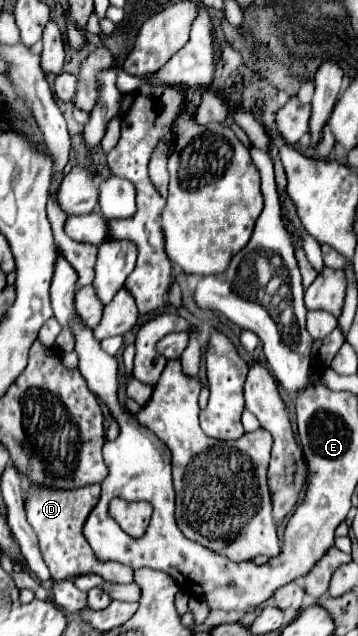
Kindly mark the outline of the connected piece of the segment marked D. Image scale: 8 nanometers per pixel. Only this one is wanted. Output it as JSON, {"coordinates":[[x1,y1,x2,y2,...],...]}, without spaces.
{"coordinates":[[25,485,25,515,27,523,33,527,43,561,51,571,53,581,65,581,87,573,99,573,107,581,131,583,133,571,123,567,121,563,99,563,89,547,89,543,81,535,83,519,87,519,91,507,95,507,99,499,99,485,83,485,79,489,53,489,41,485]]}

